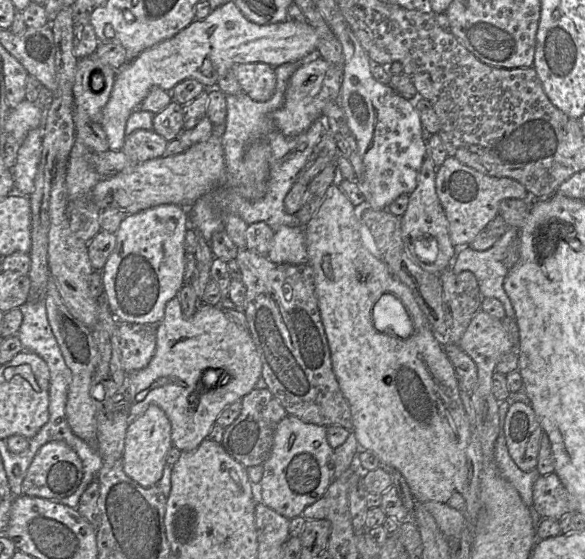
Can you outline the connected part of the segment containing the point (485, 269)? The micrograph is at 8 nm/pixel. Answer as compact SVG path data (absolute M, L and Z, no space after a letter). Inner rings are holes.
M508 225L506 232L500 236L498 241L489 249L477 251L467 246L460 250L452 258L451 271L458 274L462 271L471 272L478 283L479 292L484 297L493 297L498 299L504 307L506 316L515 319L515 310L506 294L503 283L509 270L515 265L519 259L520 229Z

